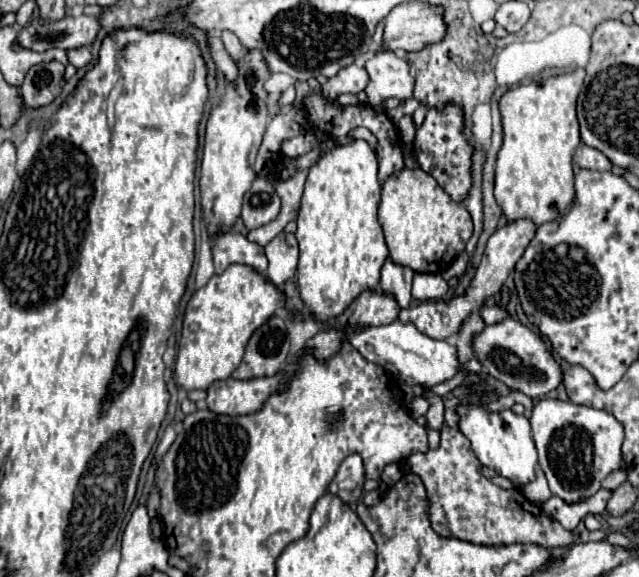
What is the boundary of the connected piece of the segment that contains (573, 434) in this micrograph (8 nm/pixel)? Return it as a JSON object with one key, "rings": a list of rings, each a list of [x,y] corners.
{"rings":[[[542,399],[530,417],[532,435],[538,449],[540,465],[546,473],[554,495],[572,503],[590,497],[600,489],[600,481],[622,465],[622,425],[610,413],[576,405],[572,401]]]}

